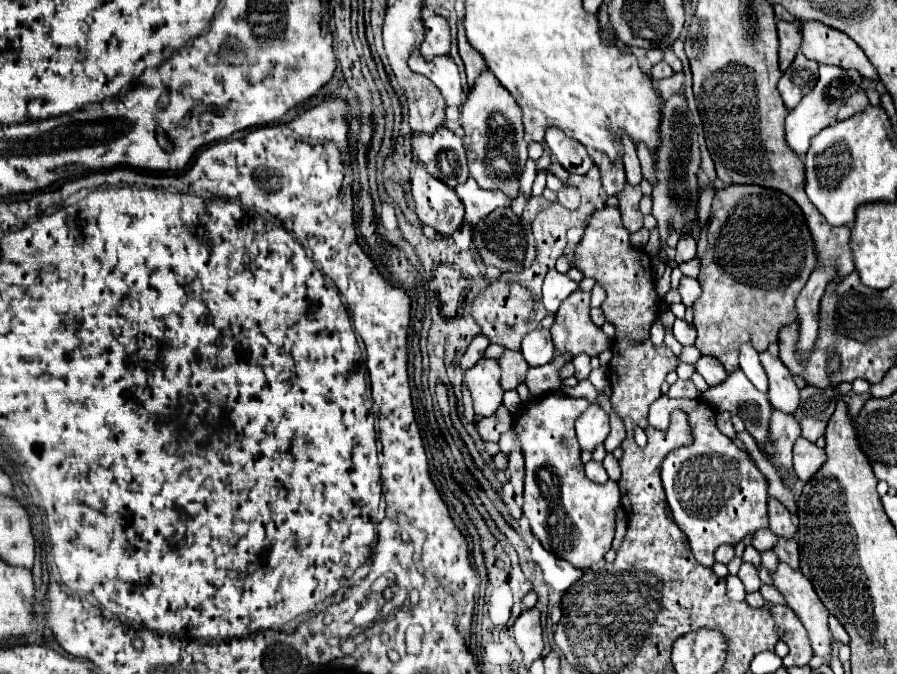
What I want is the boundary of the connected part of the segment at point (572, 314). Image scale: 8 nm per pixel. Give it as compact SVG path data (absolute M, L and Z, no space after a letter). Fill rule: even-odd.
M575 290L555 314L555 324L551 326L551 338L555 344L555 354L579 356L587 352L589 356L597 356L611 346L611 338L601 328L597 328L589 318L589 292Z

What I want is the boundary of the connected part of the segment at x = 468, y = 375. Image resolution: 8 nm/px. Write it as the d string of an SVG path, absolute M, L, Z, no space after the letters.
M481 358L471 370L465 372L463 384L471 392L473 408L479 418L491 416L503 400L503 388L499 384L499 366L497 360Z

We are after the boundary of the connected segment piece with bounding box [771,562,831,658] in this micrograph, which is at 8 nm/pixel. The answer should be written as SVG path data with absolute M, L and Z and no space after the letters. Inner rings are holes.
M779 562L777 570L771 572L773 586L785 596L787 606L799 616L805 626L813 652L817 656L829 656L831 652L831 632L827 626L827 608L819 600L813 584L795 568L785 562Z

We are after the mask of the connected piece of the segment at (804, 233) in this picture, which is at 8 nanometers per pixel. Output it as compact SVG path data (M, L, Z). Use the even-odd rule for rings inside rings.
M727 186L715 192L711 218L699 234L697 258L703 262L699 284L703 294L695 300L693 326L697 328L695 346L701 354L715 356L727 372L737 368L739 344L749 342L757 352L767 350L777 340L781 326L795 322L795 300L819 262L819 252L801 208L783 192L765 186Z

